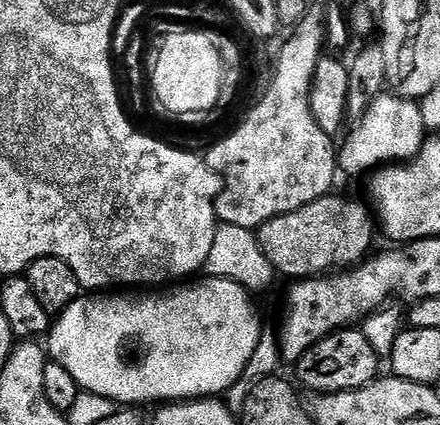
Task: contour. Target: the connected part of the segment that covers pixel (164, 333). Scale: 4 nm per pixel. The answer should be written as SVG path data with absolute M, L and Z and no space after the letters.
M196 277L191 281L180 281L175 285L165 286L163 289L140 289L135 293L85 294L83 297L73 301L59 315L55 316L54 322L51 324L46 336L47 354L58 365L62 365L62 369L70 372L70 377L74 377L74 381L78 381L81 391L98 393L102 397L111 399L117 405L136 405L132 403L163 405L165 403L178 403L223 396L231 391L237 380L243 378L244 369L260 340L262 328L260 328L260 319L256 316L256 307L252 304L253 296L245 291L244 287L234 281L226 281L225 279L200 278Z

